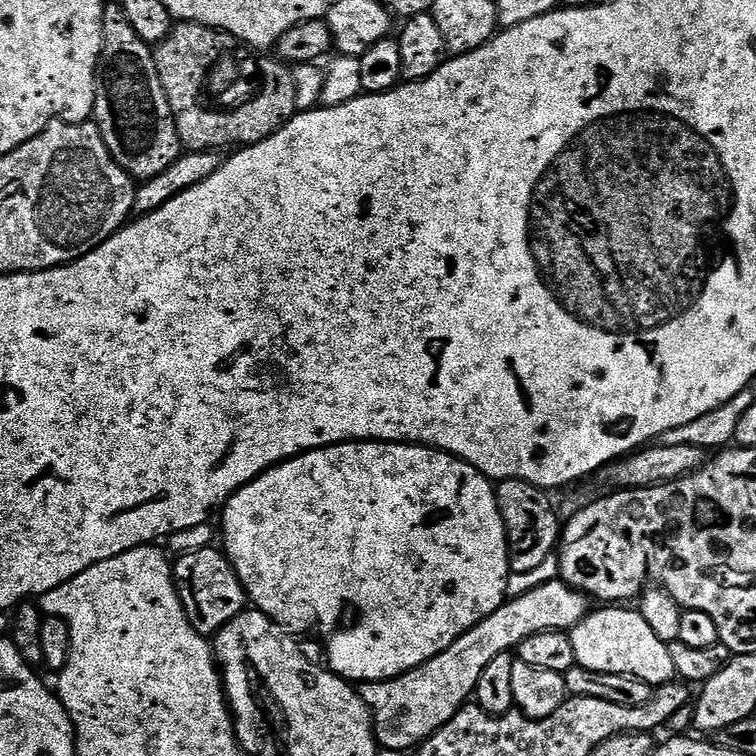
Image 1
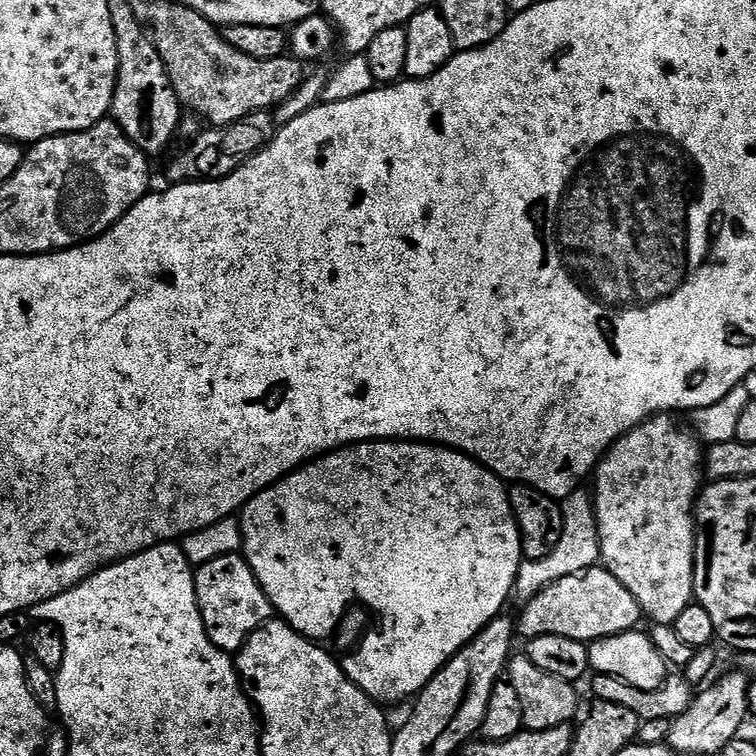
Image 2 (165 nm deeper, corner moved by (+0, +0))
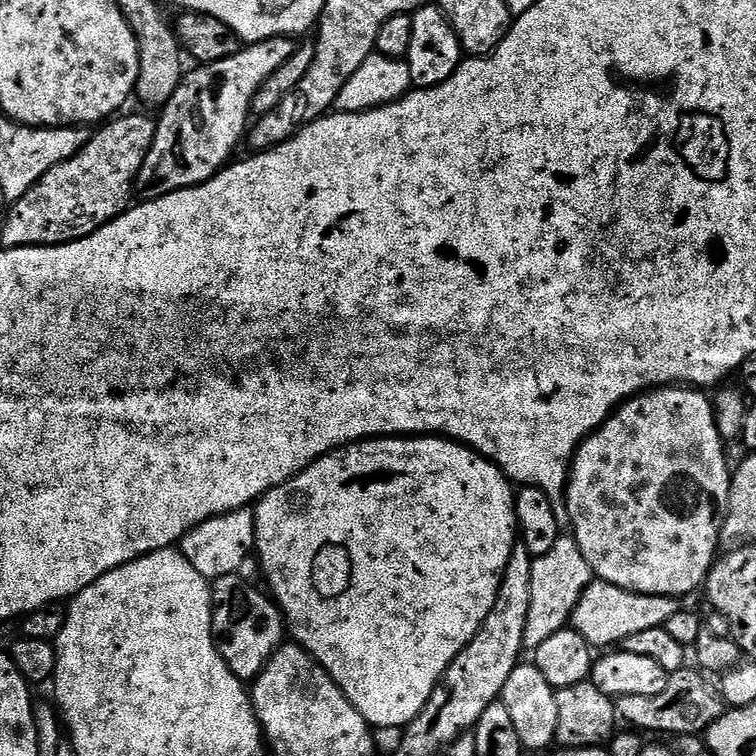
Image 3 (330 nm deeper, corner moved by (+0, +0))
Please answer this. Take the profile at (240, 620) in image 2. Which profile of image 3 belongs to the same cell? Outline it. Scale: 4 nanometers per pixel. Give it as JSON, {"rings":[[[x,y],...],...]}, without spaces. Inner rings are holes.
{"rings":[[[237,574],[234,576],[223,576],[218,578],[212,584],[212,630],[216,637],[216,649],[222,654],[222,658],[226,662],[226,666],[230,666],[230,670],[238,677],[239,680],[245,682],[251,682],[259,676],[261,670],[266,666],[266,662],[273,654],[280,649],[281,644],[285,643],[286,640],[286,621],[284,619],[284,613],[280,611],[275,600],[272,599],[271,595],[259,592],[254,585],[248,580],[243,580],[243,575]]]}

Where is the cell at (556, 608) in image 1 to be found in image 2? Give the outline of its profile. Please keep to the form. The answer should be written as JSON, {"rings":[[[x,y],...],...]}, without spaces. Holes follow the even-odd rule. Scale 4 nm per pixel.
{"rings":[[[590,566],[585,572],[570,574],[543,588],[525,604],[528,605],[524,608],[524,632],[528,638],[558,634],[562,638],[591,642],[619,632],[631,632],[642,620],[634,594],[603,566]]]}

